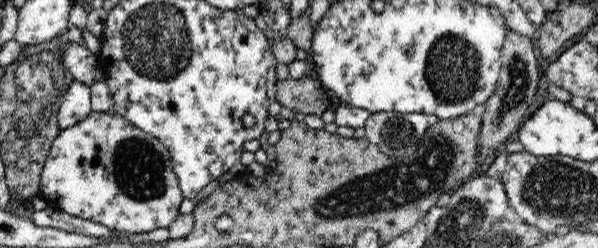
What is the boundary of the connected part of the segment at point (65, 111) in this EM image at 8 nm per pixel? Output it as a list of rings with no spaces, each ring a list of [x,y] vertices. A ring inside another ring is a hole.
[[[72,81],[64,96],[57,114],[60,130],[74,126],[84,120],[92,111],[91,88],[81,82]]]

